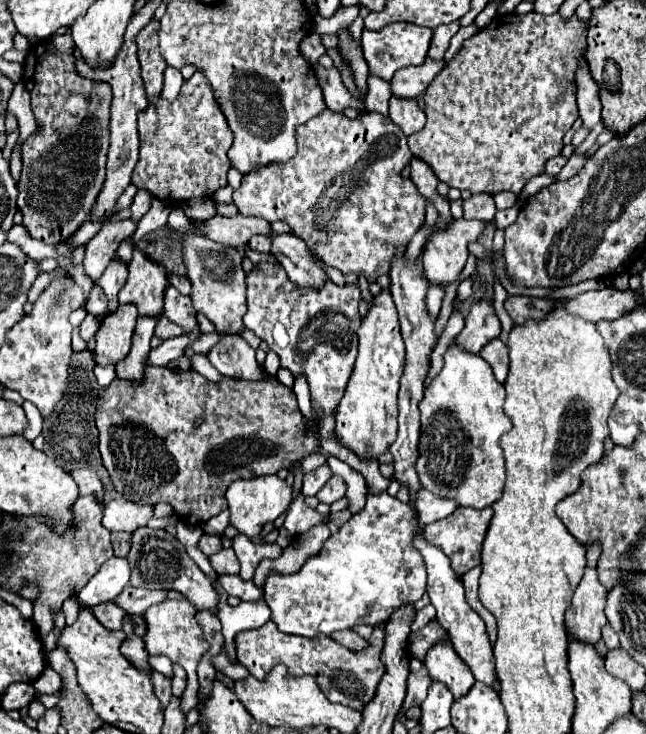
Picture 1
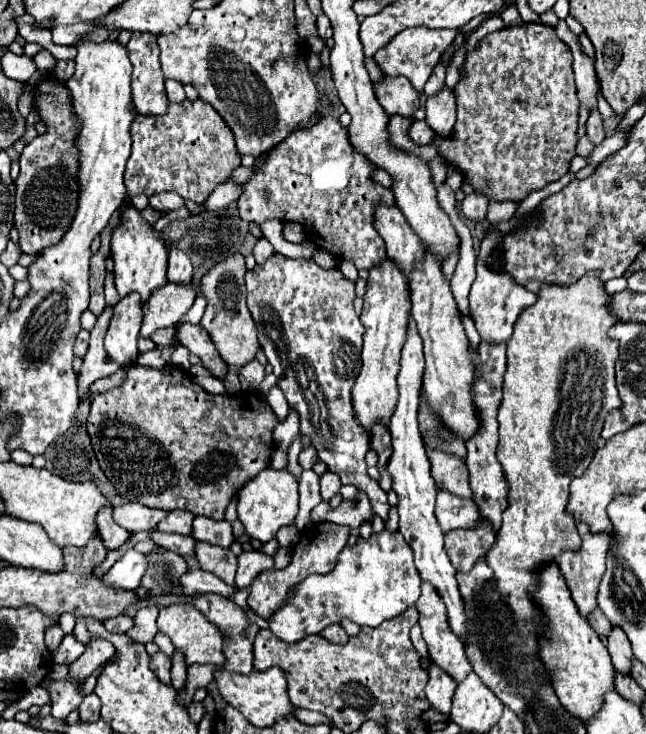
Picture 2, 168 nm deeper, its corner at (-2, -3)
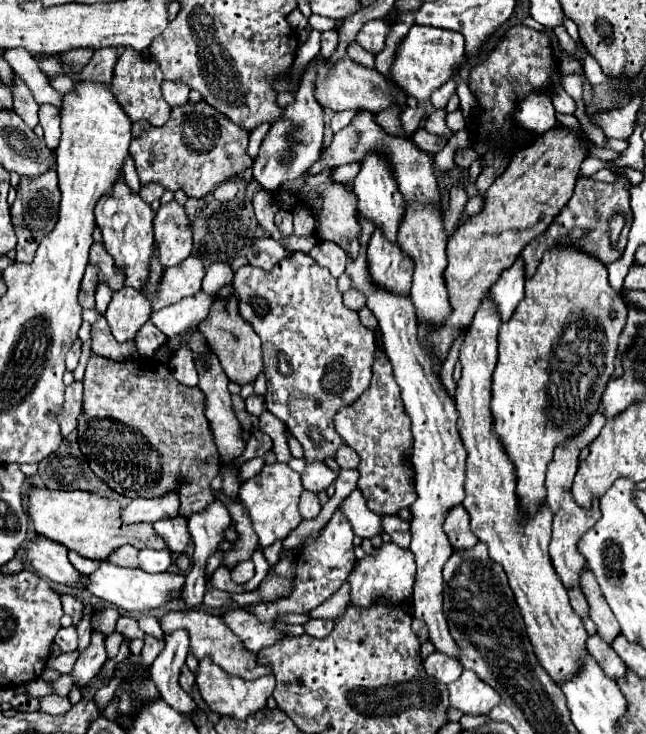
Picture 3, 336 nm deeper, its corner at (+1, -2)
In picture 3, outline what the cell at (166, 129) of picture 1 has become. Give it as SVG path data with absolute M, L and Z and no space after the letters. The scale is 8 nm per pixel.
M198 102L194 106L172 108L172 116L164 126L152 126L150 122L144 122L144 120L134 122L130 156L136 162L136 170L138 170L142 186L150 182L158 182L170 192L184 190L188 198L204 198L216 186L226 182L230 176L236 176L238 172L252 166L252 160L246 154L246 146L248 146L248 132L242 132L240 126L232 124L224 114L220 114L206 102Z

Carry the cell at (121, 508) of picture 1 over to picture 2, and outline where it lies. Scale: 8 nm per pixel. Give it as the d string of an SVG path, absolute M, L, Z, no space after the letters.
M125 503L113 509L113 519L117 525L127 529L131 535L147 529L155 529L157 523L167 515L167 511L151 509L139 503Z

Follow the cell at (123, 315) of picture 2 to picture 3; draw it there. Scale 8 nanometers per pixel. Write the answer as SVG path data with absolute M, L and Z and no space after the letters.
M122 288L114 292L104 316L108 320L112 336L118 342L126 342L136 336L150 314L150 300L142 292L136 292L134 288Z

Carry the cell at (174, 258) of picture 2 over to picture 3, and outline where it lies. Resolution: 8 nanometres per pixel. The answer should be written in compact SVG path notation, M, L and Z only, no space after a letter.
M176 200L162 206L154 216L154 234L158 258L164 268L176 266L190 256L192 232L184 206Z

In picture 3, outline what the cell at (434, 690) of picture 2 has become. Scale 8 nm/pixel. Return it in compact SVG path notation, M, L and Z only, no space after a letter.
M432 652L424 660L424 670L426 670L428 676L434 676L442 684L452 684L454 680L460 678L460 674L462 674L464 668L456 660L444 658L444 654L440 654L440 652Z

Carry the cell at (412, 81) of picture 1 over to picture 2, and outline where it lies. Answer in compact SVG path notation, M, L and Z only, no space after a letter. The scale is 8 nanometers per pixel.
M381 77L377 83L373 83L375 97L379 105L389 115L403 115L411 117L415 109L419 109L419 93L407 83L405 77Z

